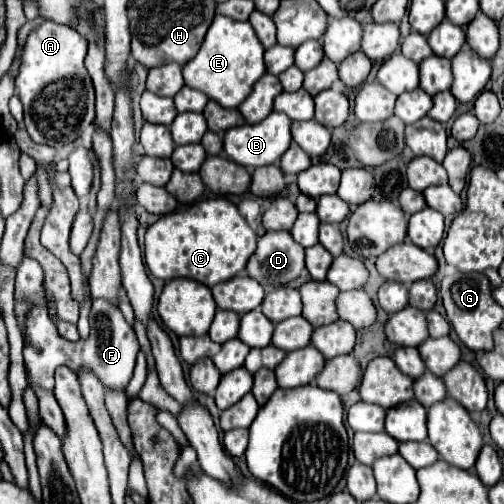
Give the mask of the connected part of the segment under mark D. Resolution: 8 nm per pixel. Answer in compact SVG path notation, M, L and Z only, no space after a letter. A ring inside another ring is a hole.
M266 232L248 260L248 276L260 286L286 286L304 270L304 248L286 232Z

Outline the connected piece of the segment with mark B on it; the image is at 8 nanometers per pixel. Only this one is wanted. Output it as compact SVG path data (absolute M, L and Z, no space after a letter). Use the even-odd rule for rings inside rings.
M272 112L266 120L258 122L258 124L244 124L244 126L236 126L230 128L224 134L224 152L228 154L228 158L240 166L270 166L270 164L278 164L280 156L288 150L292 136L290 136L290 124L292 120L286 114L278 114Z

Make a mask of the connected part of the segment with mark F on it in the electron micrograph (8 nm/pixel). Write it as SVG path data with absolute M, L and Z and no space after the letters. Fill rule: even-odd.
M24 256L16 272L14 298L32 306L24 320L24 364L32 382L46 390L52 390L55 384L54 368L68 366L74 372L78 372L82 366L90 366L90 370L94 370L94 374L98 376L104 388L126 390L134 372L136 354L140 352L140 346L138 346L134 330L124 320L122 312L106 300L94 300L92 312L90 312L90 336L86 340L68 342L62 336L58 336L54 322L46 316L48 300L42 288L42 280L44 280L42 266L38 266L36 260L30 260L28 256Z

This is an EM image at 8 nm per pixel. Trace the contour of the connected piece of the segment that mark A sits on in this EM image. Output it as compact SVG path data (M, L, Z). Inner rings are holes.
M44 22L28 34L16 94L24 104L24 122L38 144L66 144L76 140L94 120L94 86L84 68L88 42L70 26ZM64 104L64 108L60 108Z

